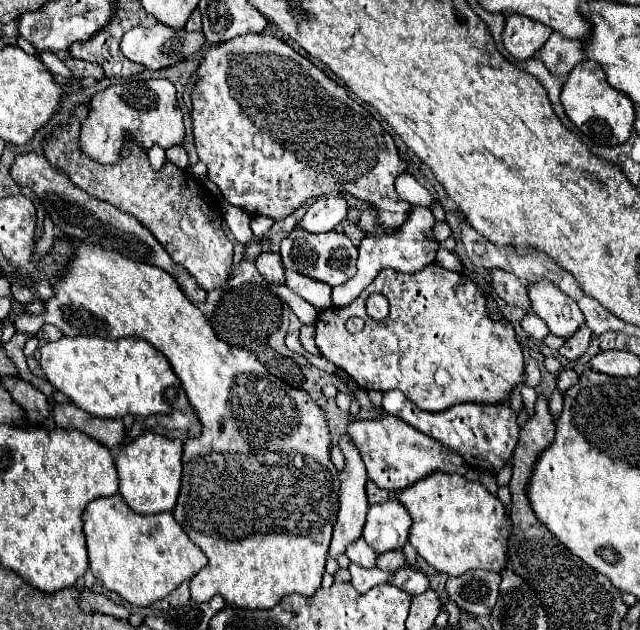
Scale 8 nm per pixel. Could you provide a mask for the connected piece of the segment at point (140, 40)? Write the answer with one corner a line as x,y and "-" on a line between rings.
156,24
152,28
132,28
120,42
120,50
122,54
130,60
130,62
138,62
144,64
150,70
160,70
166,66
172,66
188,56
192,56
194,52
198,52
198,48
204,44
204,34
196,32
190,34
186,30
172,30
166,28
162,24

